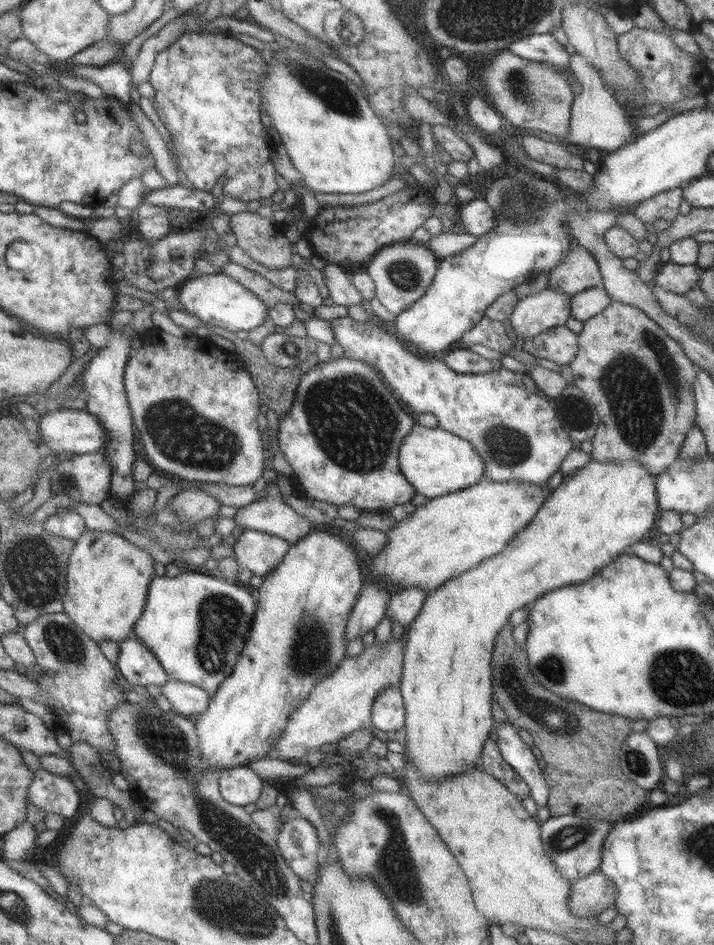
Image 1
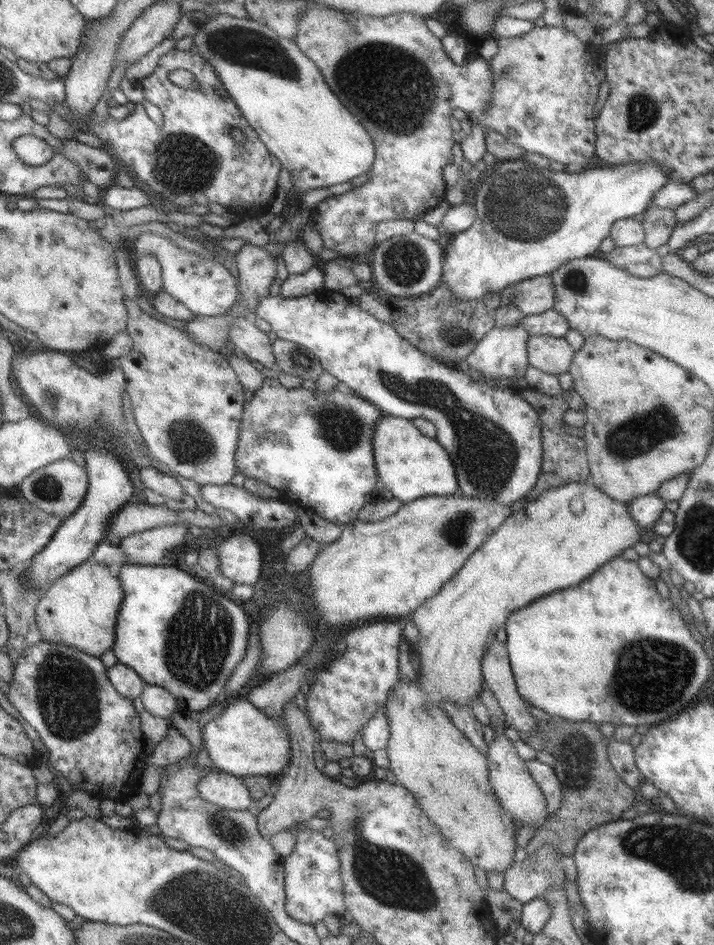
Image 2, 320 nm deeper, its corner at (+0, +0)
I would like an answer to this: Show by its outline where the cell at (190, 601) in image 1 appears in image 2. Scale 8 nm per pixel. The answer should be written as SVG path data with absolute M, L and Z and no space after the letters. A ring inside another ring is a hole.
M125 563L121 565L121 568L116 574L117 580L120 581L120 585L123 591L123 600L120 602L119 610L116 614L116 622L114 628L114 641L110 650L113 650L116 662L124 664L129 668L132 668L145 685L153 684L164 688L167 692L170 692L179 703L182 710L195 710L204 712L208 707L213 706L215 702L220 700L222 695L223 686L231 672L240 660L245 655L245 646L247 646L247 630L249 630L249 624L247 623L247 617L243 613L243 609L229 598L228 594L224 594L216 589L205 579L200 580L191 575L190 572L177 569L174 566L167 566L161 564L155 565L140 565L133 563Z

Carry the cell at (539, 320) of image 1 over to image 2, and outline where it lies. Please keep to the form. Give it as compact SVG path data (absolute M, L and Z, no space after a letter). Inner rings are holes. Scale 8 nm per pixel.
M520 324L507 328L492 327L487 334L475 345L475 348L464 358L469 369L473 368L486 379L511 378L525 375L528 367L526 340L528 334Z

